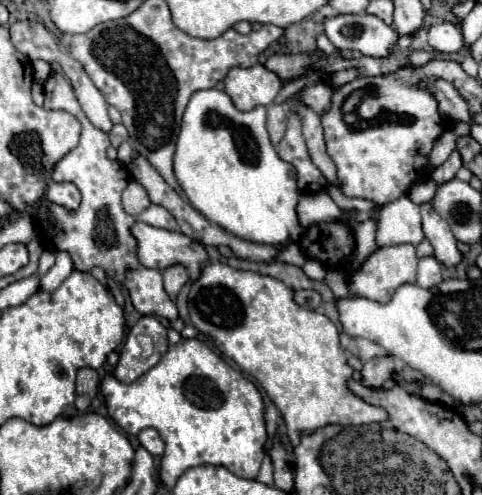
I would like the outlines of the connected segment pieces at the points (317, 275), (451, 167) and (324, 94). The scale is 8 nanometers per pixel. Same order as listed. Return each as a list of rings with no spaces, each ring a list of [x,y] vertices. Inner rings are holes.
[[[306,260],[306,264],[302,266],[302,270],[312,280],[324,280],[324,276],[326,276],[324,266],[320,262],[316,262],[316,260]]]
[[[454,150],[450,154],[450,158],[442,166],[438,166],[436,170],[432,170],[432,178],[438,184],[444,184],[444,182],[448,182],[448,180],[452,180],[456,176],[456,172],[460,170],[460,166],[462,166],[462,156],[460,156],[458,150]]]
[[[326,84],[308,86],[300,92],[300,98],[304,98],[304,102],[308,102],[308,106],[312,106],[312,110],[316,110],[318,114],[322,114],[330,106],[330,96],[332,88]]]

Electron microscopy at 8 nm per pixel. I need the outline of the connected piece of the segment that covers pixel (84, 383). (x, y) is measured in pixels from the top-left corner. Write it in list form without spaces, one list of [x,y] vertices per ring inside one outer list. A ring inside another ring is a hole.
[[[82,368],[82,370],[78,370],[76,394],[78,394],[78,396],[84,396],[84,398],[76,398],[76,408],[78,408],[78,412],[88,410],[92,398],[94,398],[96,392],[98,392],[98,382],[100,382],[100,378],[98,378],[96,370],[92,370],[92,368]]]

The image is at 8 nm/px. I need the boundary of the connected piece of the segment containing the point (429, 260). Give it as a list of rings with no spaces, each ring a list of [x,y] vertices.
[[[426,256],[426,258],[420,258],[418,262],[418,286],[424,286],[424,288],[432,288],[436,284],[440,284],[444,278],[442,278],[442,264],[434,258],[434,256]]]

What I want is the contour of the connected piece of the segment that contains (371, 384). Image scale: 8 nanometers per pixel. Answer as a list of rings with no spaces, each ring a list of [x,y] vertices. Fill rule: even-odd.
[[[378,356],[374,360],[368,360],[364,368],[360,370],[362,374],[362,384],[366,388],[380,388],[386,380],[390,380],[390,374],[394,370],[394,360],[390,356]]]

